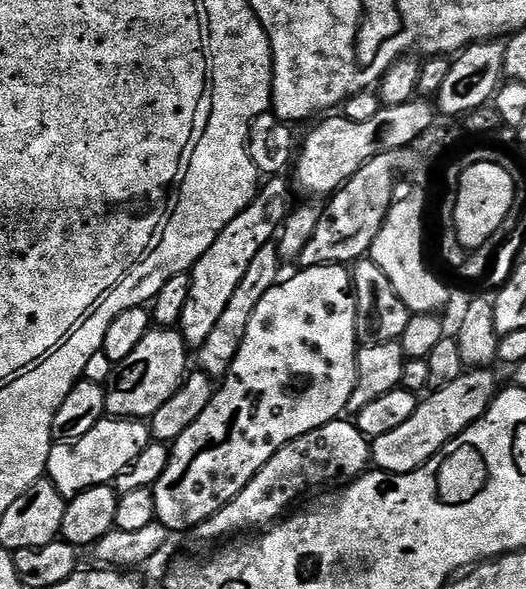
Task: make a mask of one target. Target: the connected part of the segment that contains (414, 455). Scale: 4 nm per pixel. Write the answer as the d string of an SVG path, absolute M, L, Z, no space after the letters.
M474 368L455 379L451 387L432 390L418 404L415 415L411 415L407 423L395 427L395 431L387 435L372 438L372 464L383 473L410 473L427 464L448 441L467 431L467 427L471 427L471 423L475 423L487 411L499 392L497 377L493 372L492 368Z

